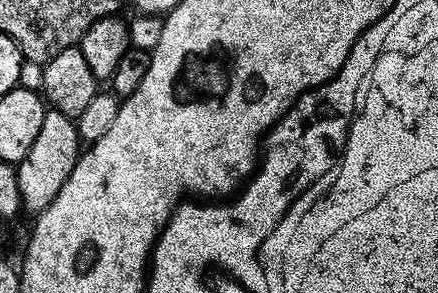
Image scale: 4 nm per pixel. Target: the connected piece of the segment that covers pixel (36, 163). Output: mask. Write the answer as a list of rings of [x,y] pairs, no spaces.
[[[49,108],[43,118],[43,126],[31,150],[27,150],[27,158],[23,158],[17,165],[17,181],[21,195],[21,207],[27,213],[39,214],[55,202],[55,194],[63,190],[63,182],[71,178],[71,170],[75,170],[77,160],[83,151],[83,141],[74,117],[63,114],[59,110]]]

